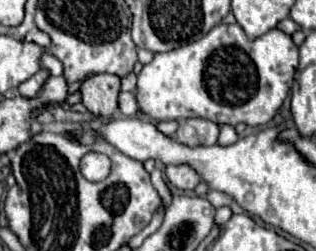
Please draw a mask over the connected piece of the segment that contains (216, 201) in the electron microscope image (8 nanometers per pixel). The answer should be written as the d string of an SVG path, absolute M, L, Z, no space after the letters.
M209 191L207 193L207 199L213 207L225 207L225 205L231 205L231 197L227 193L221 193L221 191Z

